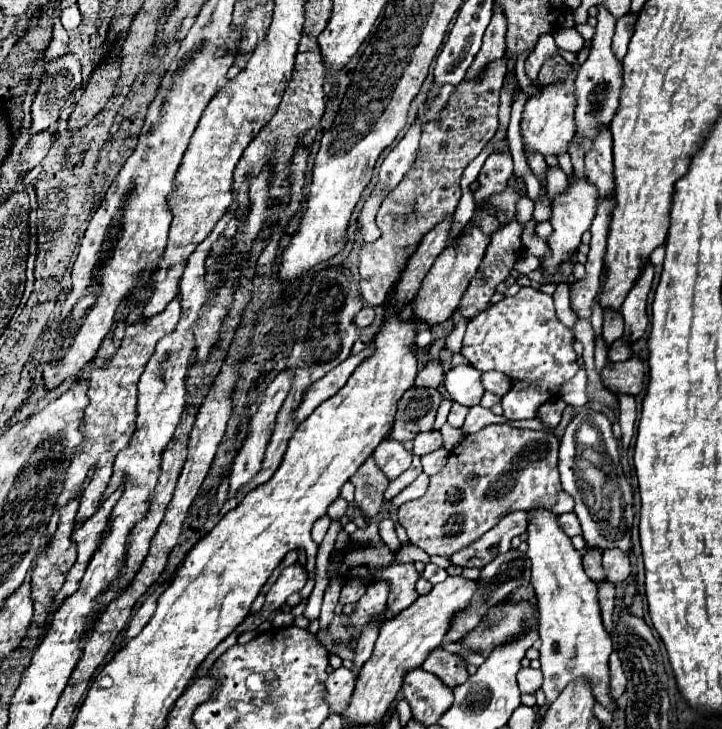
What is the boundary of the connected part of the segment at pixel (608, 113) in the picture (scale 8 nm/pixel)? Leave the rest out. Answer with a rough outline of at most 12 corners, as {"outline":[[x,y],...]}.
{"outline":[[599,5],[597,33],[575,79],[575,135],[589,153],[619,111],[623,63],[615,17]]}

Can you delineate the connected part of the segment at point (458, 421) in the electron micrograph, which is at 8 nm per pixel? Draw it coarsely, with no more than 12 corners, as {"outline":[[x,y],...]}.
{"outline":[[453,403],[447,423],[461,427],[469,407]]}

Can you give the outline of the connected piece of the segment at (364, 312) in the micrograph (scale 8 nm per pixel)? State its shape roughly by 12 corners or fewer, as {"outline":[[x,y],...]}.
{"outline":[[369,305],[357,313],[355,323],[367,327],[375,319],[375,311]]}

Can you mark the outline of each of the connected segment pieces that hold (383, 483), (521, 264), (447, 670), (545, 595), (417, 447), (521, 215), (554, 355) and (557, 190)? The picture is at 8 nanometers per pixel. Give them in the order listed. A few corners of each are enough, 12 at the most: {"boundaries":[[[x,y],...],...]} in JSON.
{"boundaries":[[[367,459],[349,481],[363,517],[375,517],[389,479]],[[523,255],[515,269],[523,275],[539,269],[539,259]],[[435,649],[421,669],[449,689],[467,681],[467,661]],[[557,515],[529,517],[547,705],[585,679],[609,691],[597,585]],[[441,431],[419,433],[413,455],[427,455],[441,447]],[[529,197],[519,199],[517,221],[527,225],[535,203]],[[533,287],[467,323],[461,355],[535,419],[577,373],[573,331]],[[551,169],[547,197],[553,201],[569,187],[561,169]]]}

